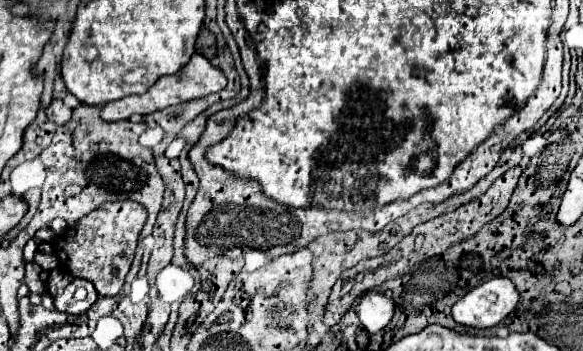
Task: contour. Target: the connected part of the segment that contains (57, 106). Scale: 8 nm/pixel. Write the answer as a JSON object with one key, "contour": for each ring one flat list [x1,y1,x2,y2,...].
{"contour":[[53,99,53,103,45,107,45,113,47,113,49,121,53,121,57,125,65,125,71,119,71,109,61,99]]}

